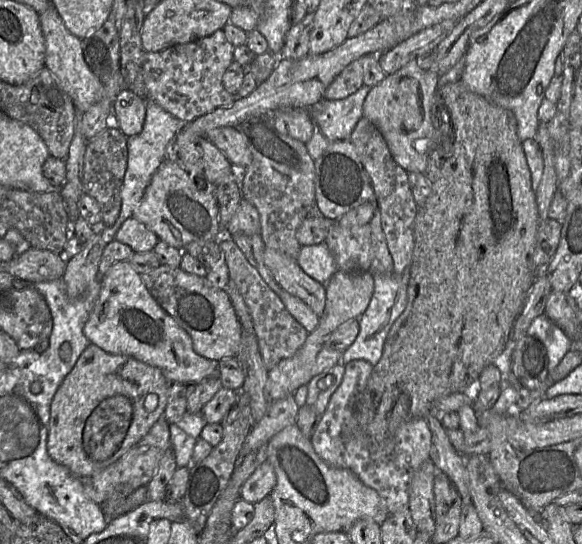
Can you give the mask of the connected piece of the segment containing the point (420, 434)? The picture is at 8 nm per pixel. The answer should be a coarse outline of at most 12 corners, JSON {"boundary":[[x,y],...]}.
{"boundary":[[354,360],[310,437],[386,513],[430,459],[425,418],[374,442],[354,414],[373,365]]}

